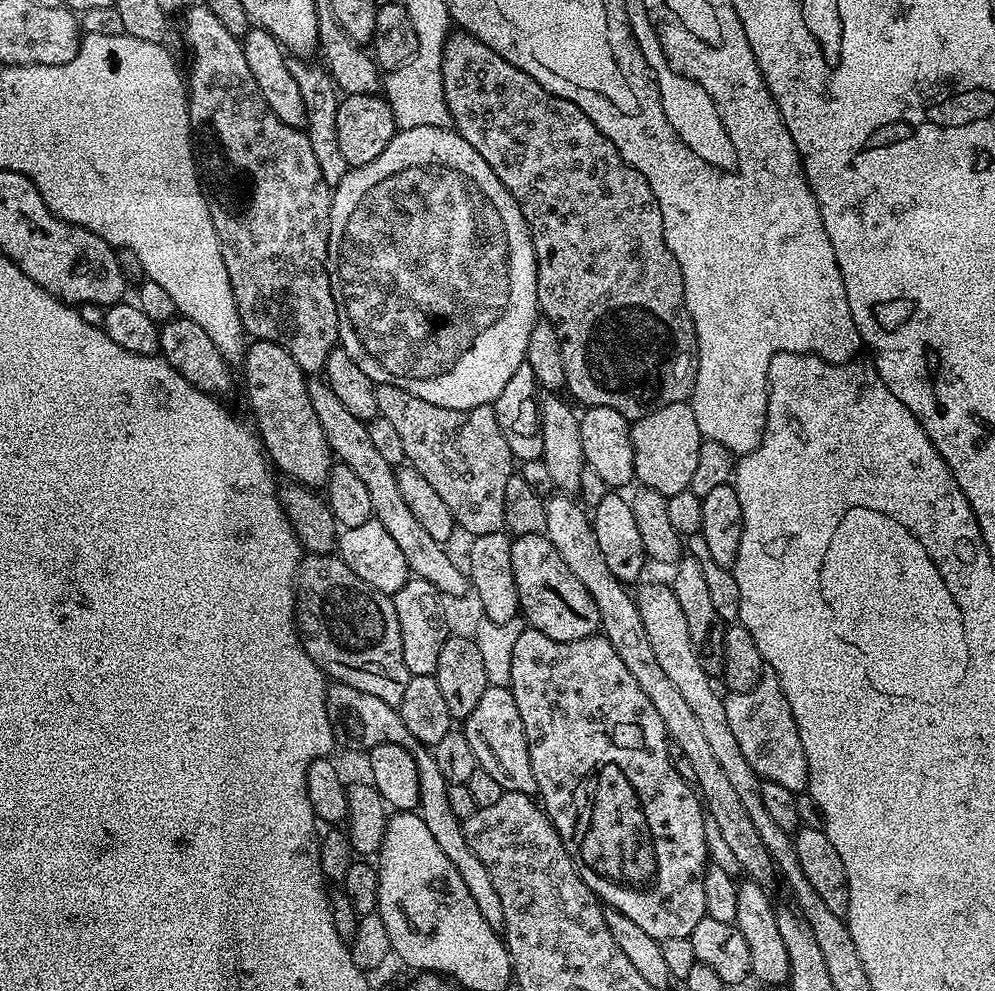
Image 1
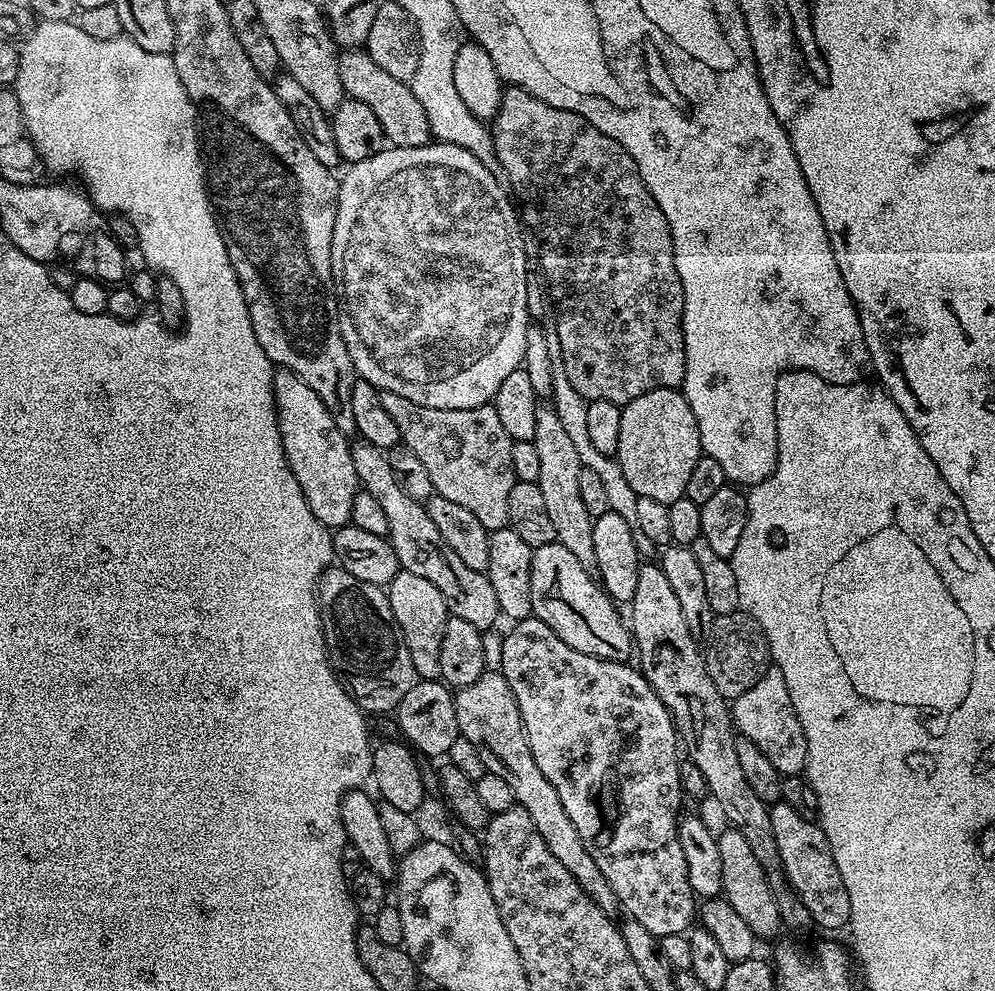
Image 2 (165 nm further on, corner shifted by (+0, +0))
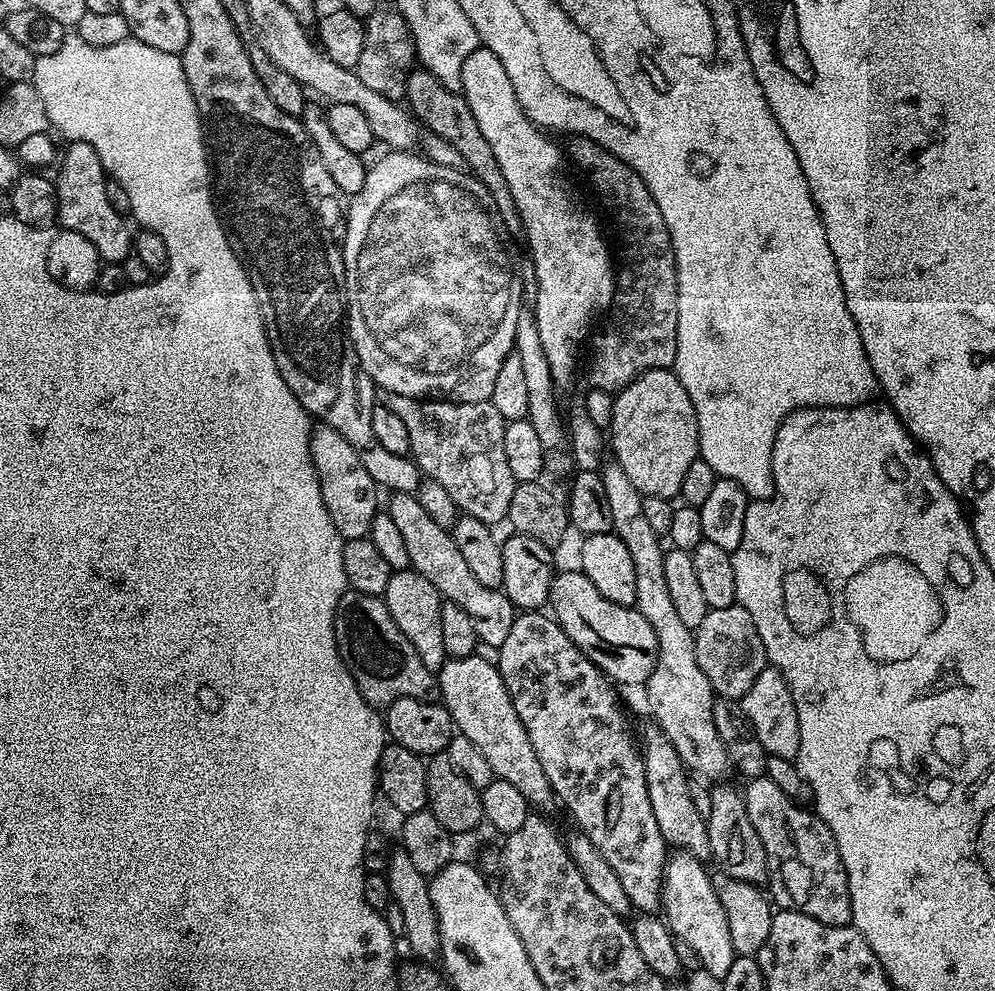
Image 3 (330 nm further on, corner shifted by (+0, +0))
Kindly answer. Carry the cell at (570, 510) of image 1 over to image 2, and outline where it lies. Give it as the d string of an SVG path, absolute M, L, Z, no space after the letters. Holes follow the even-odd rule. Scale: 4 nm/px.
M540 406L536 410L537 425L535 426L534 442L541 464L541 473L537 484L542 490L544 503L552 525L554 525L556 542L566 546L578 562L590 573L595 573L593 517L586 513L586 506L579 497L579 475L582 465L579 462L576 449L563 429L562 420L558 418L553 407Z

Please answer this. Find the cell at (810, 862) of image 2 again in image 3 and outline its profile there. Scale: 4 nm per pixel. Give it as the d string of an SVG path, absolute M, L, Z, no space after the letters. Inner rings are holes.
M767 774L753 776L745 784L748 785L743 785L742 791L746 802L746 814L750 818L750 826L758 830L758 838L762 838L762 846L768 855L770 892L772 888L771 895L775 903L781 909L801 912L823 924L851 925L850 886L846 878L846 870L842 866L842 858L838 854L838 846L834 842L834 834L830 834L826 822L822 822L815 811L786 798L786 794L782 794L782 789L774 786L774 782L770 782Z

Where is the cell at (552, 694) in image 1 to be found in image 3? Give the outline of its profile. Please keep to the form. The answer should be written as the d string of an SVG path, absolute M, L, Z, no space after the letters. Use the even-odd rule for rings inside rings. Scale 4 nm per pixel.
M524 610L516 617L516 621L510 626L510 634L506 634L506 642L502 642L500 657L496 667L502 674L502 682L506 682L506 690L510 694L510 702L514 702L514 710L518 710L518 718L522 718L522 726L530 734L530 746L534 746L534 754L538 754L538 762L542 762L542 770L546 770L546 778L550 778L550 786L556 792L556 799L561 805L568 807L570 815L576 819L575 827L598 846L598 854L610 862L610 867L618 878L622 878L622 887L626 890L626 898L630 898L633 909L640 914L656 914L661 911L664 899L664 868L668 864L670 855L669 845L665 844L662 838L662 830L658 830L658 822L654 818L654 806L650 806L650 794L646 790L646 770L644 769L644 758L641 749L638 747L637 737L632 736L628 729L628 720L624 717L624 712L620 709L620 704L616 701L617 689L613 681L609 680L603 672L597 668L594 662L587 660L580 653L578 646L570 642L570 638L562 630L562 626L557 624L551 615L540 610Z

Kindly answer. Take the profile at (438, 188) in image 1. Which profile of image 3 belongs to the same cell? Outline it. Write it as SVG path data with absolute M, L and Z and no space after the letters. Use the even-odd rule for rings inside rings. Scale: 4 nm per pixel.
M388 150L385 156L375 165L369 167L366 182L362 182L362 190L351 197L346 208L344 222L344 299L346 301L346 331L356 352L359 367L377 384L377 389L414 396L417 398L439 398L462 402L482 402L491 400L494 390L494 378L498 378L498 370L502 370L502 362L513 355L515 331L518 314L522 305L522 297L526 288L522 276L516 273L516 256L513 245L509 243L509 225L502 222L498 210L494 206L494 198L490 190L473 176L471 172L458 169L447 169L423 155L416 156L415 151L397 152Z

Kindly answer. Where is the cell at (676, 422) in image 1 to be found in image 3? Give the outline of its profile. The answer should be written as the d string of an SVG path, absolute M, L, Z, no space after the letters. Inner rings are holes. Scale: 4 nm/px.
M655 368L644 372L615 393L610 435L610 448L612 444L612 452L616 455L613 456L615 463L620 464L622 470L626 470L626 478L634 482L641 497L657 496L667 500L679 497L682 477L686 475L686 470L690 470L690 462L694 462L700 455L700 439L694 402L690 402L690 394L686 394L675 371Z

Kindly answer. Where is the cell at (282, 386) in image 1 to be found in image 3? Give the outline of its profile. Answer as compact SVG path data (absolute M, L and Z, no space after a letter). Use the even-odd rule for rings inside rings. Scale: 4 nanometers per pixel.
M313 427L312 461L322 490L322 502L326 502L326 514L330 514L334 530L338 530L344 541L365 539L378 511L378 489L366 466L362 466L362 458L358 458L354 446L350 446L350 442L346 442L338 430Z

